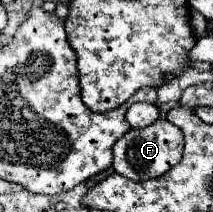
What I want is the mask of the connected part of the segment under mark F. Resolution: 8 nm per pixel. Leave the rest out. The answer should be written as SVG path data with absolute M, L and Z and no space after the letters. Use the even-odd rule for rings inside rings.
M156 120L154 124L140 128L140 130L128 130L116 144L114 144L114 162L112 168L136 182L158 178L160 174L168 172L172 166L176 166L182 158L182 146L184 136L178 126L174 126L168 120Z

